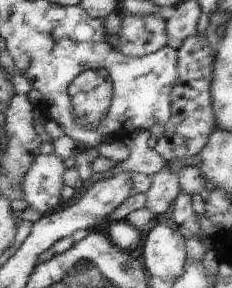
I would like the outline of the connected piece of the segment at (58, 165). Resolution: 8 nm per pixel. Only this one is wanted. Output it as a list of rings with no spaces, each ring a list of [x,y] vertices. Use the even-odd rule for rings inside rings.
[[[54,153],[36,156],[30,164],[30,171],[22,178],[21,184],[17,184],[30,209],[44,216],[60,204],[65,188],[64,170],[62,159]]]

